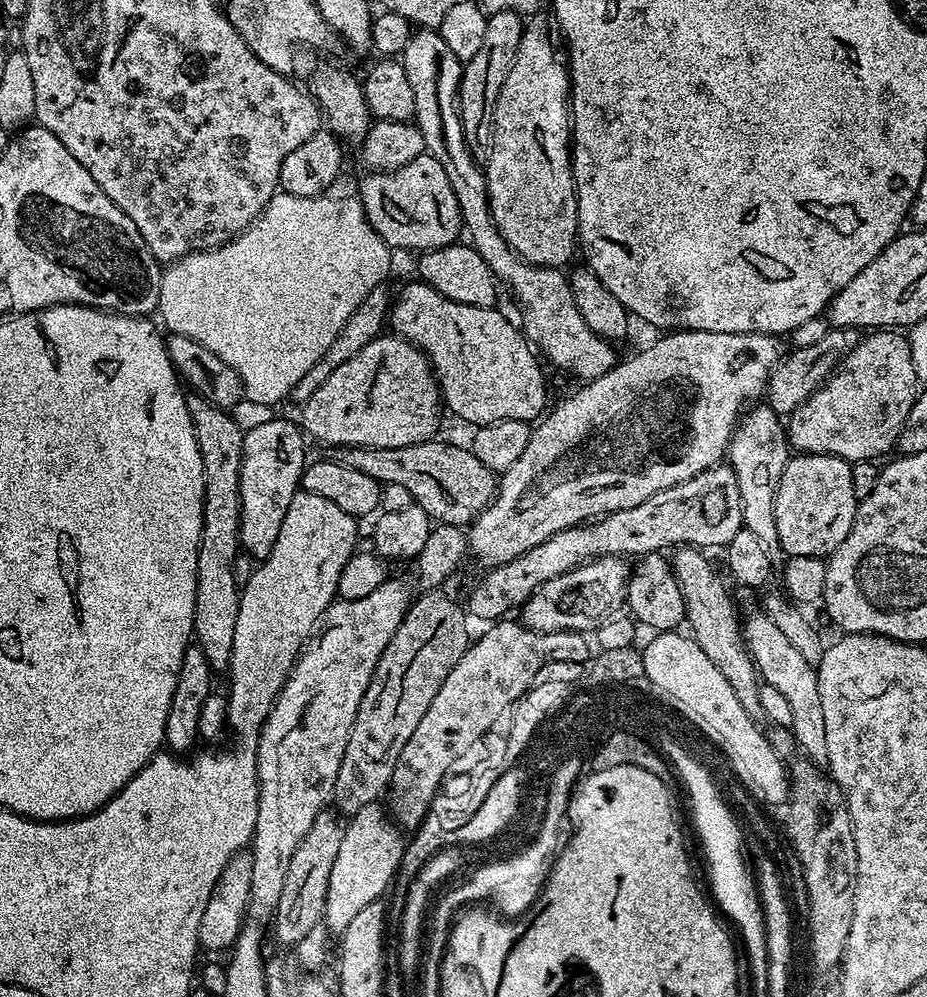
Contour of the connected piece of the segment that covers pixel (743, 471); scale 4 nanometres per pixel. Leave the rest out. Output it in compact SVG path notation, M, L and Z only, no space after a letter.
M767 404L754 407L737 423L729 439L728 460L735 470L740 494L740 507L744 510L744 527L757 536L758 542L774 562L785 559L778 542L776 525L776 481L790 458L790 445L779 413Z

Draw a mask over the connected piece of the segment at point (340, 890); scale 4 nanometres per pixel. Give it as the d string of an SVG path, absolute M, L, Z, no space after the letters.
M380 806L376 810L363 807L351 817L349 824L350 828L343 831L338 857L335 858L334 869L331 871L334 874L334 890L346 902L366 907L375 903L395 879L406 842L401 829Z

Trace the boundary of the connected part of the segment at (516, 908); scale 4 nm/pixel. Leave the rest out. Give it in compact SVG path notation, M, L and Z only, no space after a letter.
M576 758L568 760L560 768L560 772L556 774L556 780L552 782L546 821L540 823L535 829L536 838L522 852L506 860L490 862L478 867L464 882L446 891L438 900L435 899L424 924L424 947L420 959L420 974L439 976L440 961L443 960L446 951L448 934L452 929L456 913L462 907L482 902L480 900L491 895L498 896L499 906L508 908L512 916L523 915L535 905L543 884L548 878L551 861L561 845L562 832L564 828L566 830L568 824L568 804L583 770L583 763Z

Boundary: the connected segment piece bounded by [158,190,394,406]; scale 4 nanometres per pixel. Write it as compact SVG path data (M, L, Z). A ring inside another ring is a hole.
M283 190L277 191L275 196L269 197L268 204L261 209L259 216L243 231L233 236L236 237L229 244L224 244L221 248L214 249L213 252L189 251L163 269L160 277L158 316L164 319L169 333L182 334L186 338L206 346L206 350L210 350L210 354L214 354L230 370L236 372L240 376L240 386L245 401L276 406L279 400L284 400L287 396L291 397L295 393L298 382L302 382L302 378L306 378L306 374L310 374L310 370L318 361L324 359L326 350L330 350L334 338L338 338L338 330L342 330L342 326L346 326L346 318L350 318L350 314L354 314L354 310L358 310L358 306L362 306L366 294L370 294L373 289L384 282L383 278L392 264L394 252L370 226L368 215L364 213L364 207L359 199L335 200L332 194L295 196Z

